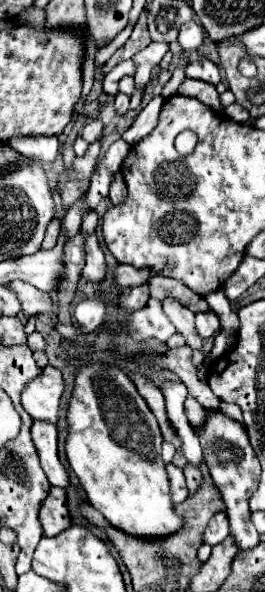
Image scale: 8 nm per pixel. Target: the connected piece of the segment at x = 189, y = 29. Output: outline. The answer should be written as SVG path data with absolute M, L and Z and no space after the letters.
M188 21L180 27L178 41L184 51L194 51L202 45L202 27L196 21Z

